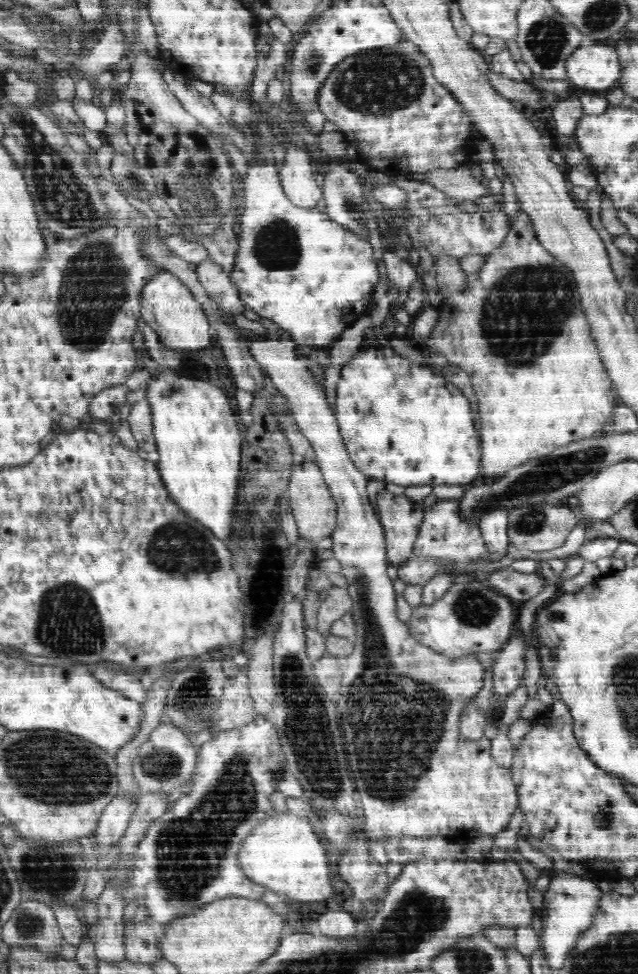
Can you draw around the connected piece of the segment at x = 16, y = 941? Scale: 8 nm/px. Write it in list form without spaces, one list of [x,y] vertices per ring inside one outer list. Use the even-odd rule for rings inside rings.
[[[39,901],[20,902],[2,928],[2,940],[12,947],[29,946],[49,954],[66,944],[53,910]]]

